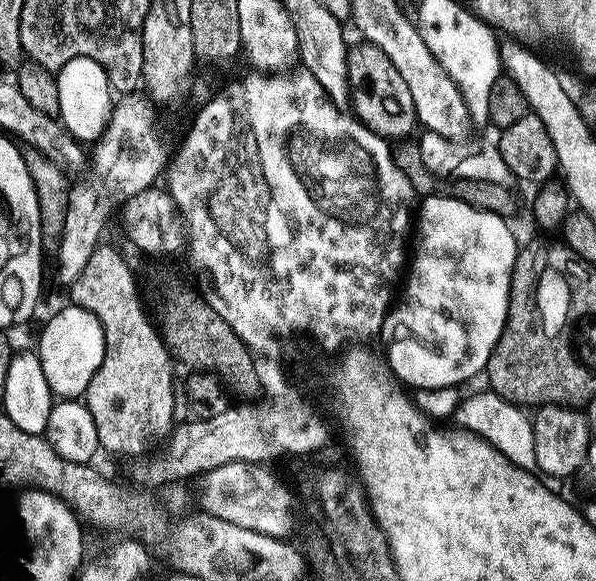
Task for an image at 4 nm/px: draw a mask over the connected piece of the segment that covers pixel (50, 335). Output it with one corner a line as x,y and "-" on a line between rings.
75,304
58,311
44,326
36,353
40,357
47,386
55,397
76,400
83,397
94,372
105,356
105,334
92,313

